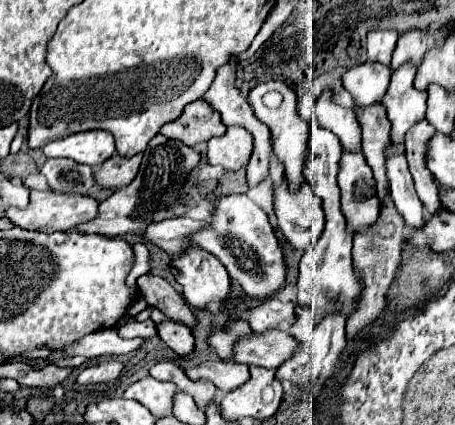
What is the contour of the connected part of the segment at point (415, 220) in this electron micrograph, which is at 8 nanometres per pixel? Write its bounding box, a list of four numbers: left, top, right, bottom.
[387,145,425,231]

